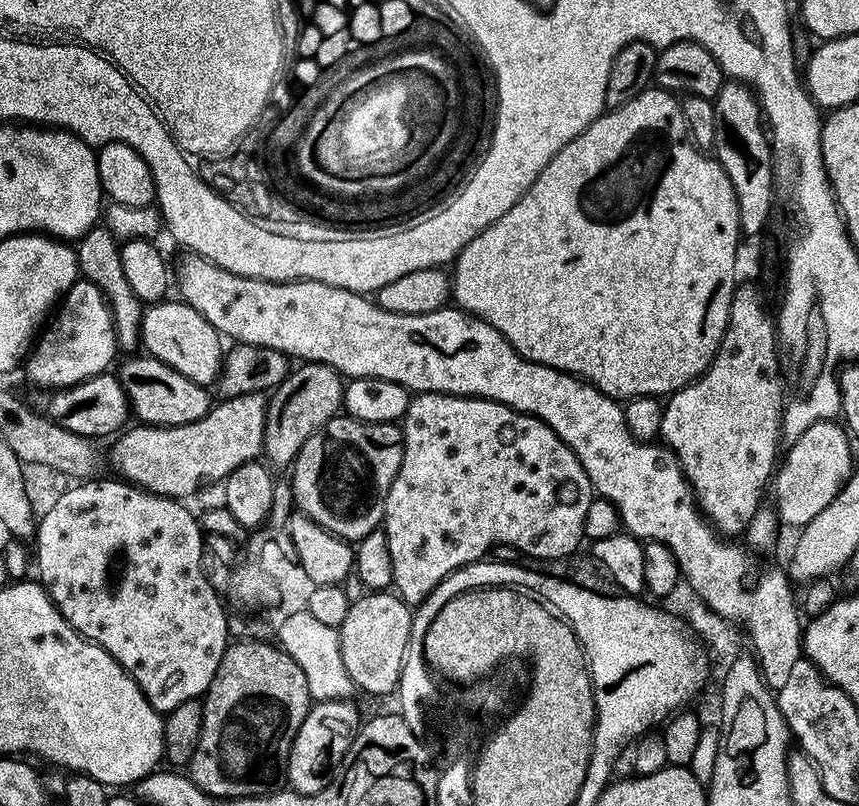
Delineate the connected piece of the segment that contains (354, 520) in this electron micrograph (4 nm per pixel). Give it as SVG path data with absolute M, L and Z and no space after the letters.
M338 414L332 420L326 421L318 431L310 434L310 438L306 438L306 442L302 446L300 453L296 455L295 460L290 465L290 473L292 472L292 500L296 503L295 511L299 515L310 518L318 526L322 526L330 534L334 534L339 540L349 542L364 542L372 531L381 527L384 518L384 503L386 502L386 494L390 490L390 486L394 482L394 478L398 474L398 466L402 466L402 454L404 453L404 429L399 423L379 424L378 422L366 422L365 420L355 420L353 416L347 414Z

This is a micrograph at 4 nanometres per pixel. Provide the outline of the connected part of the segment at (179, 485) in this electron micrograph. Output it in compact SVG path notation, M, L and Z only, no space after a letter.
M265 393L242 394L238 398L221 399L215 406L209 408L208 413L198 422L190 422L182 426L135 426L121 431L115 437L116 445L110 448L110 464L117 468L119 475L127 483L143 488L146 492L153 492L155 496L170 496L185 498L203 480L222 482L246 462L257 459L264 450L264 427L268 413L268 400Z

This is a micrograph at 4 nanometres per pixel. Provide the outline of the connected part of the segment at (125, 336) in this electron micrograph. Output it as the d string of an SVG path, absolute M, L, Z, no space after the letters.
M97 224L78 242L76 251L78 256L79 273L92 284L98 285L108 299L108 305L112 312L112 321L115 326L117 347L126 354L134 354L139 351L142 341L140 338L140 326L143 320L143 301L139 300L126 279L125 270L122 268L119 241L113 233L102 224Z

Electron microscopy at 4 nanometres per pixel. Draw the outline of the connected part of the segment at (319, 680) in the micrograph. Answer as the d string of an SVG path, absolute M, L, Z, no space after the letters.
M300 608L281 622L278 638L277 641L284 652L294 658L306 674L308 692L315 701L336 702L338 698L355 694L355 684L342 662L340 633L337 627L319 622L307 608Z

